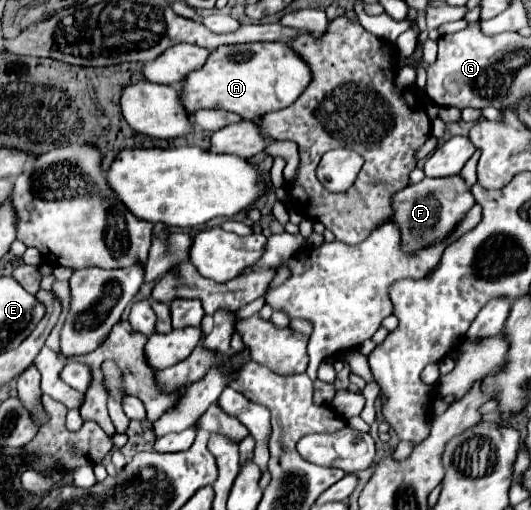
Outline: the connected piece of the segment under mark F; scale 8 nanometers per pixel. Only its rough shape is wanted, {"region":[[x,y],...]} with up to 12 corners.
{"region":[[459,176],[395,192],[391,222],[415,256],[445,242],[475,200]]}

